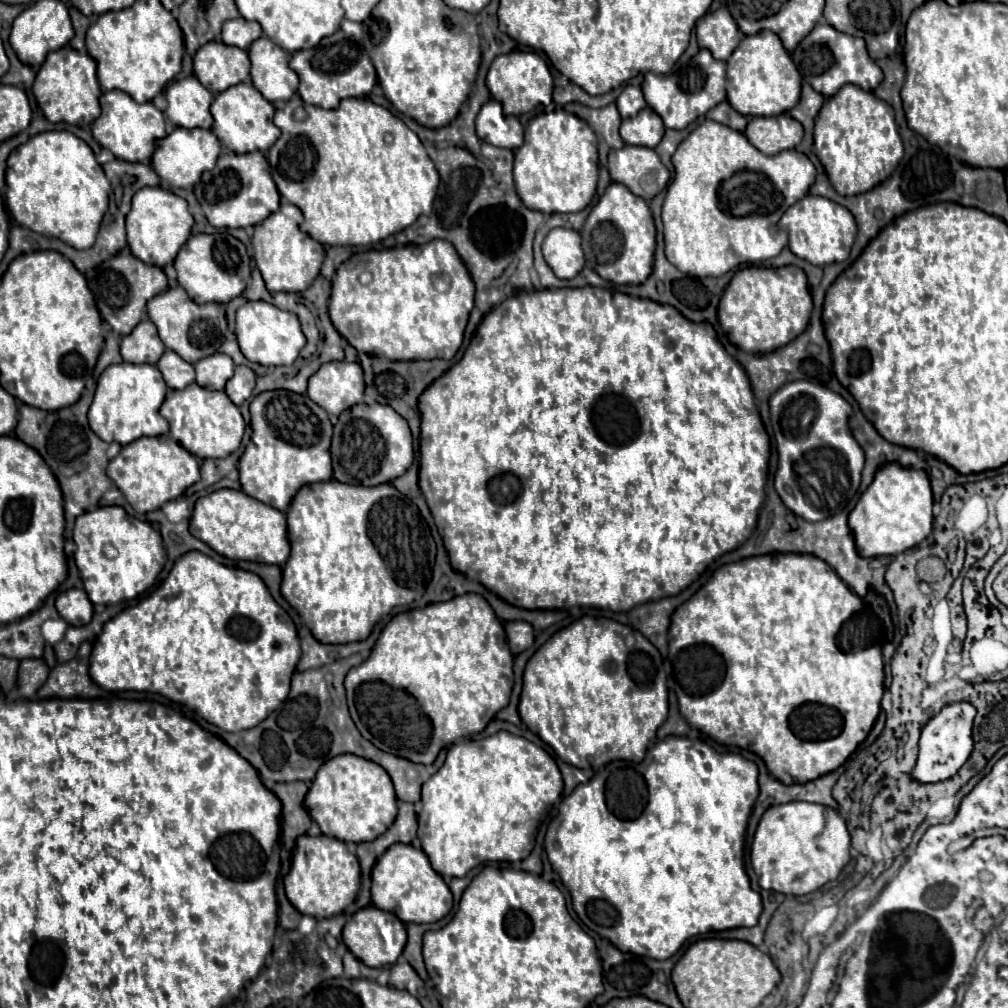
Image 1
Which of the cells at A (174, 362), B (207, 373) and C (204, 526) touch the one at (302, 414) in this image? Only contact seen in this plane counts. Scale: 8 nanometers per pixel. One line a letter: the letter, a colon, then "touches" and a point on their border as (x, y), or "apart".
A: apart
B: apart
C: touches (262, 501)

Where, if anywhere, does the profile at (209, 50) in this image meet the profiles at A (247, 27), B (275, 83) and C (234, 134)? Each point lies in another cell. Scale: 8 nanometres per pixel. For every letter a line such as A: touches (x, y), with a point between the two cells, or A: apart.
A: touches (232, 45)
B: touches (250, 64)
C: touches (232, 85)

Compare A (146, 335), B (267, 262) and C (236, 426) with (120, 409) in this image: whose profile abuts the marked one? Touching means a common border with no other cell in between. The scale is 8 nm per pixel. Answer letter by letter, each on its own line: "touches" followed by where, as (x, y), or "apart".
A: touches (138, 363)
B: apart
C: touches (162, 415)

